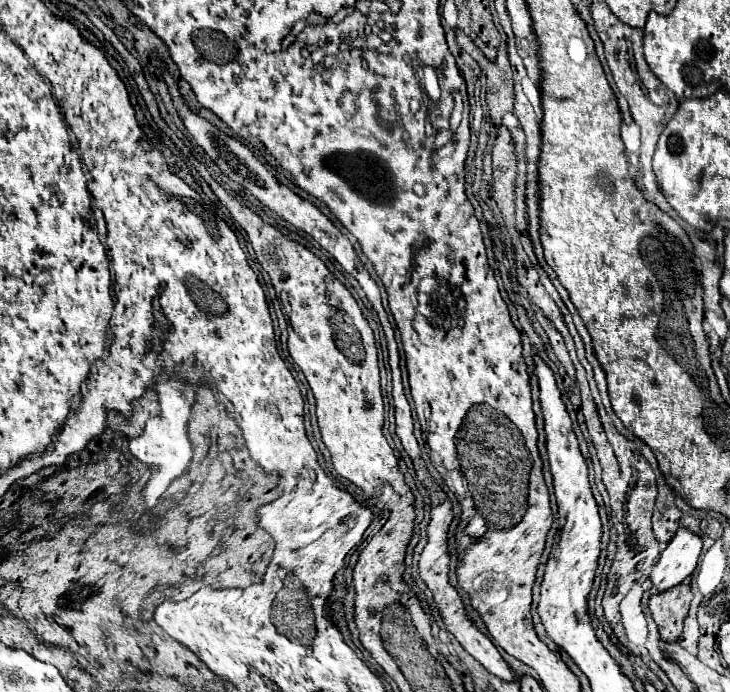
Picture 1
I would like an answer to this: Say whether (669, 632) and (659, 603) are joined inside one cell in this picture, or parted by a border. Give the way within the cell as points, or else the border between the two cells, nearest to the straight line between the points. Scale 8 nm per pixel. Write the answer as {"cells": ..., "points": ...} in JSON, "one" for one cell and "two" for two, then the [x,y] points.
{"cells":"one","points":[[666,618]]}

